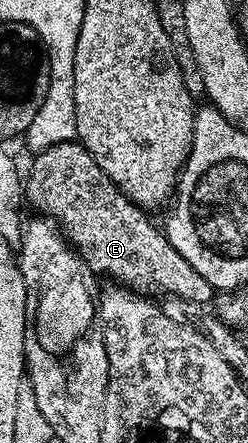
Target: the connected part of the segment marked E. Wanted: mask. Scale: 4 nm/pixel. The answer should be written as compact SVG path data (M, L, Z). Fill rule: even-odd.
M75 140L52 145L49 149L38 151L33 158L23 184L26 203L30 203L36 213L53 219L61 227L66 241L94 274L103 278L107 275L110 281L141 294L155 292L160 296L183 298L198 305L214 301L213 286L207 284L207 280L203 280L203 276L199 276L199 272L178 254L166 240L164 231L150 222L150 215L122 193L84 145Z

